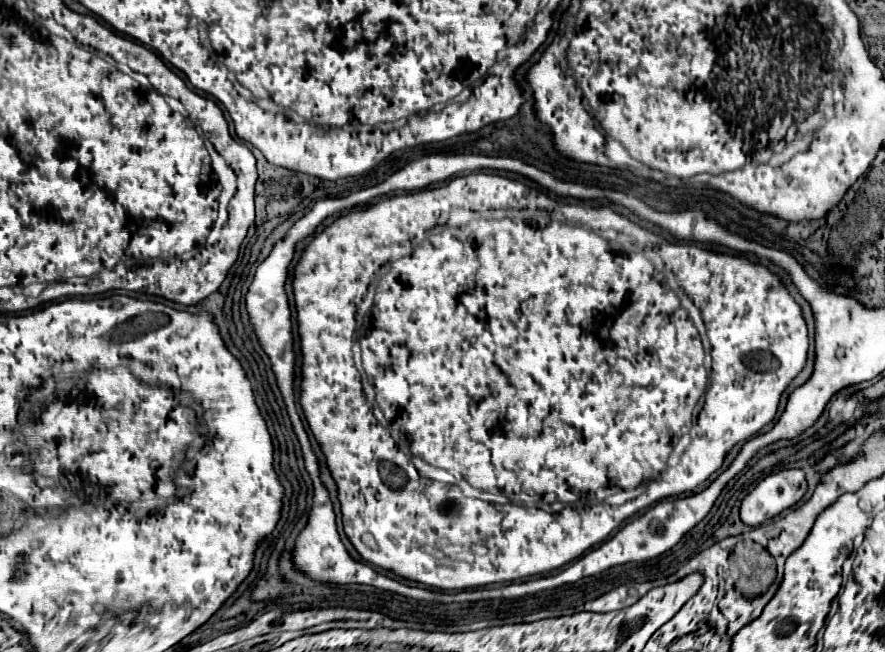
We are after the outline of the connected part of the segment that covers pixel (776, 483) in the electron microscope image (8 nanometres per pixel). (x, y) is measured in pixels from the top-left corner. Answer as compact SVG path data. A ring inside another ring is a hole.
M782 469L768 475L752 493L746 495L740 507L740 517L746 525L758 527L766 519L780 515L784 509L794 507L806 491L808 483L804 471Z

